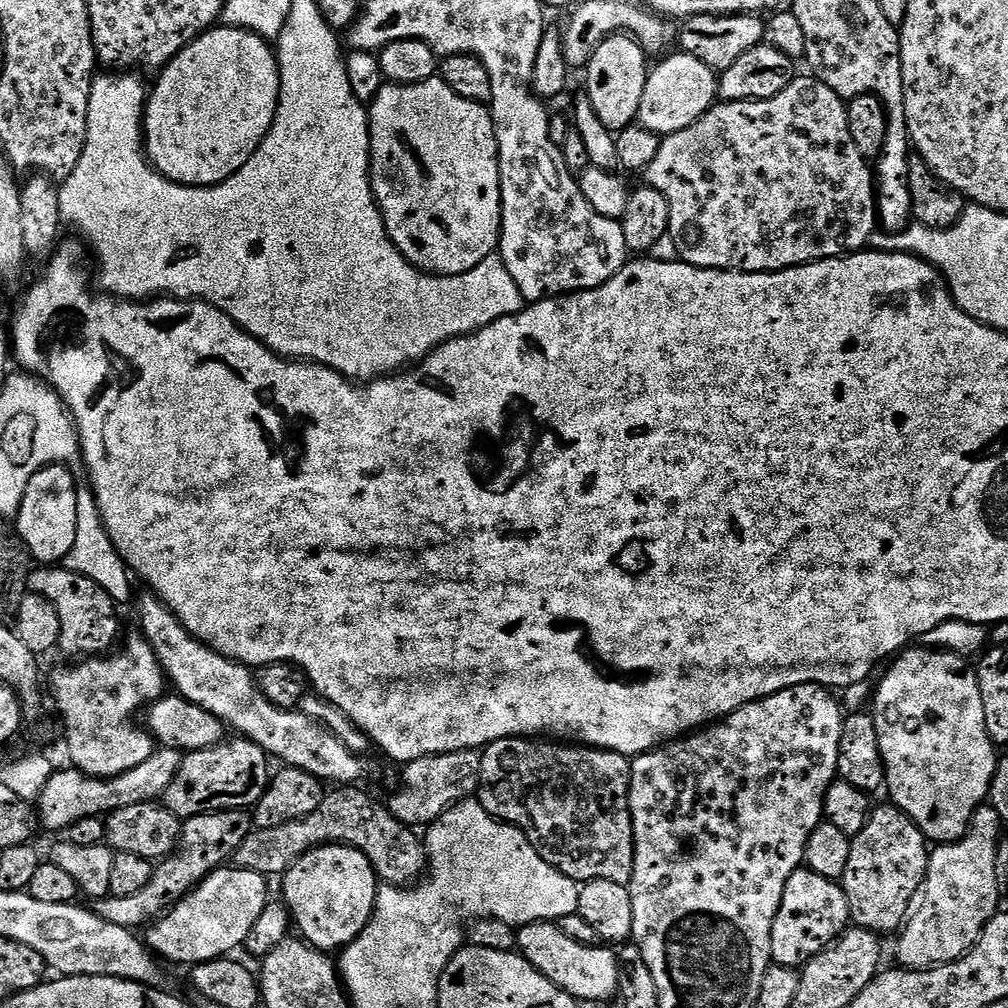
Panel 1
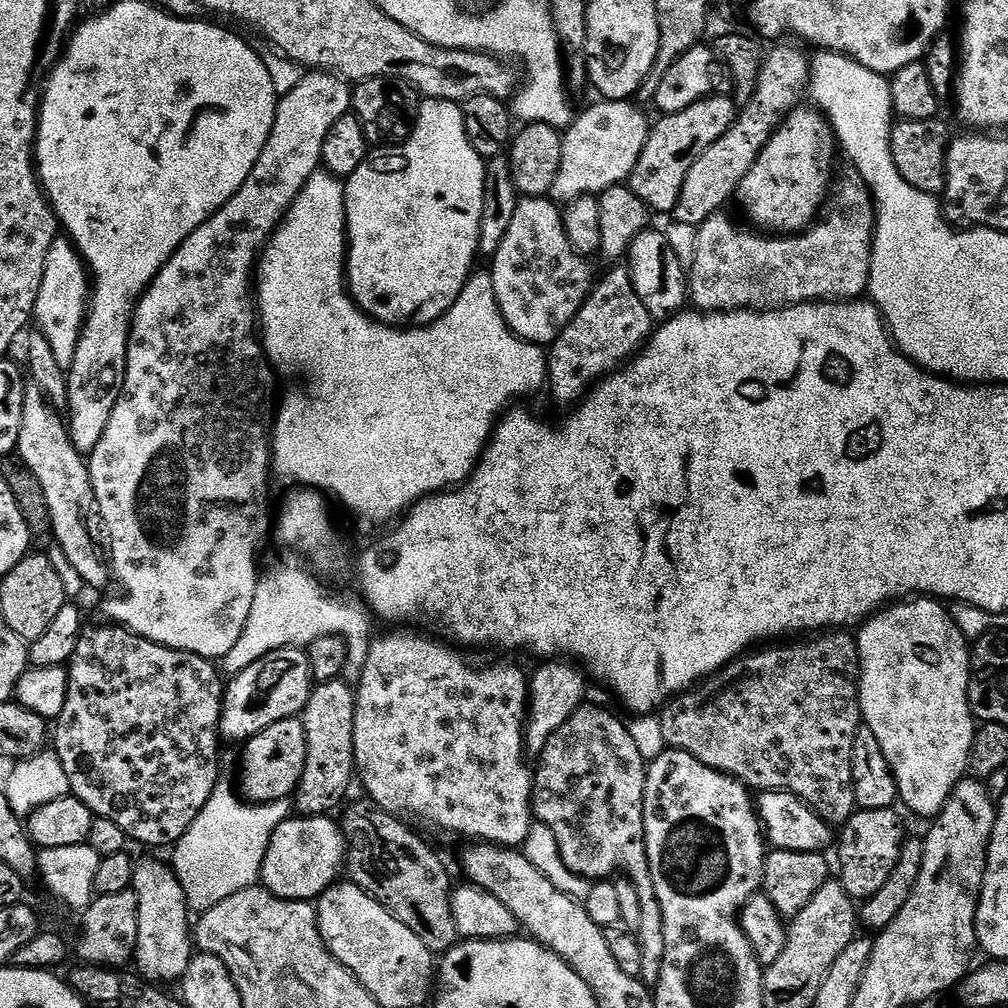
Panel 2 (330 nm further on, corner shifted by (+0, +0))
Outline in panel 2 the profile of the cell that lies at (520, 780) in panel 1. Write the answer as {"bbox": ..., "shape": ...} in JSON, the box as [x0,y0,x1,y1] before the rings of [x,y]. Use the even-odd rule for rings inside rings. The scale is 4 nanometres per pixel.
{"bbox":[532,702,666,989],"shape":[[[588,702],[581,706],[565,724],[558,726],[558,730],[552,735],[550,742],[546,742],[546,746],[539,752],[537,760],[540,761],[534,764],[534,775],[532,778],[532,814],[539,823],[545,824],[550,830],[554,830],[554,838],[558,838],[562,862],[566,862],[566,866],[574,874],[585,876],[587,880],[593,882],[604,882],[617,874],[623,874],[638,890],[638,902],[641,904],[638,910],[642,913],[642,918],[634,931],[642,946],[642,974],[639,979],[643,980],[648,989],[655,989],[662,974],[662,962],[666,958],[666,934],[662,926],[662,906],[658,906],[658,894],[654,894],[654,878],[650,878],[650,862],[648,861],[646,842],[644,841],[644,777],[646,775],[646,759],[644,760],[643,754],[640,753],[639,742],[632,737],[631,730],[614,713],[607,712],[604,708],[595,708],[591,702]]]}

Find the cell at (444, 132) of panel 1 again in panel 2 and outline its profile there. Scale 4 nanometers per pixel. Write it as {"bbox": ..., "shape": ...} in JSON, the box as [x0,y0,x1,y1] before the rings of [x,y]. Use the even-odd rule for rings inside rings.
{"bbox":[344,99,485,326],"shape":[[[425,99],[420,105],[420,113],[416,116],[416,126],[412,129],[408,139],[403,144],[380,146],[369,151],[368,156],[354,170],[354,174],[347,177],[344,184],[344,219],[346,221],[346,283],[348,292],[352,295],[357,308],[366,315],[377,320],[379,324],[389,326],[423,326],[433,324],[462,294],[468,285],[468,278],[474,271],[472,263],[478,259],[478,238],[480,237],[480,223],[482,222],[482,198],[484,197],[485,157],[479,156],[470,146],[470,138],[466,134],[463,107],[455,100]]]}

